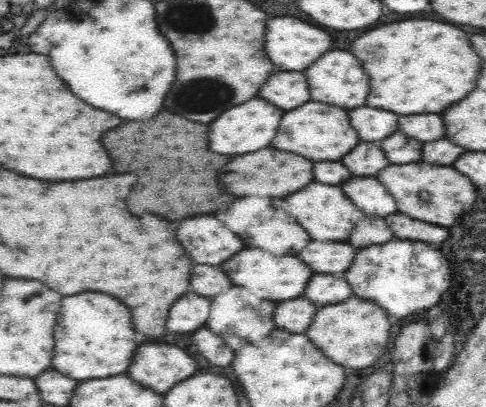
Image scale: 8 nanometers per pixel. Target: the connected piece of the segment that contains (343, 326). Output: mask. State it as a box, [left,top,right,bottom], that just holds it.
[303,295,390,369]

